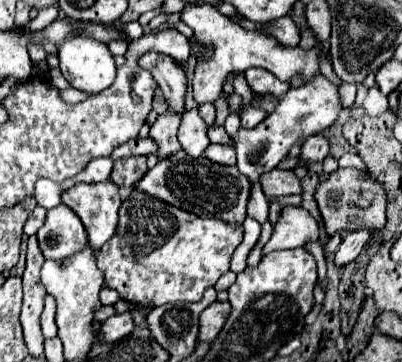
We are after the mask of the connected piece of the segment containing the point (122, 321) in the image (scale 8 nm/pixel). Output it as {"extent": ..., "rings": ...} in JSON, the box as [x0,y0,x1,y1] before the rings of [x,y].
{"extent":[99,312,135,340],"rings":[[[129,312],[125,314],[115,314],[111,318],[107,318],[103,324],[101,324],[101,332],[99,332],[99,338],[101,340],[119,340],[127,334],[131,334],[135,328],[135,322],[133,322],[133,316]]]}

